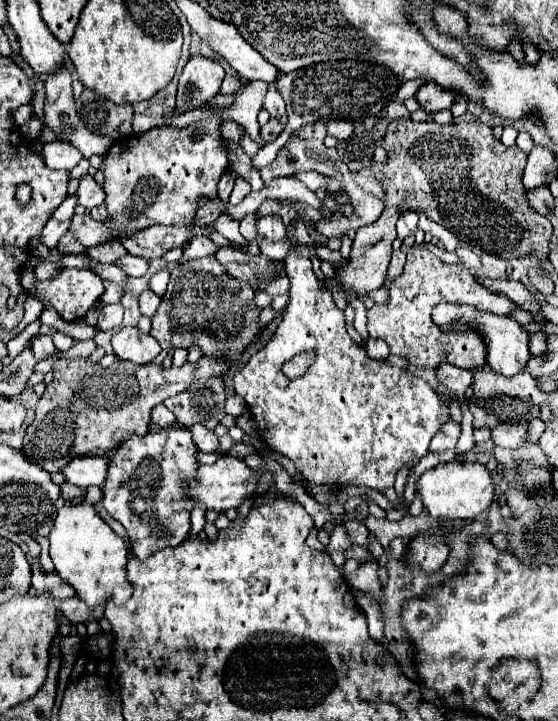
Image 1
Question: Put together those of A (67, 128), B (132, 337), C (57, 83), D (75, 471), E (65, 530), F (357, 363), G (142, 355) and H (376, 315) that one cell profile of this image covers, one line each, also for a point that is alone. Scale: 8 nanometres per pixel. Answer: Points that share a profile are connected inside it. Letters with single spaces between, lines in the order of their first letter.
A C
B G
D
E
F
H

